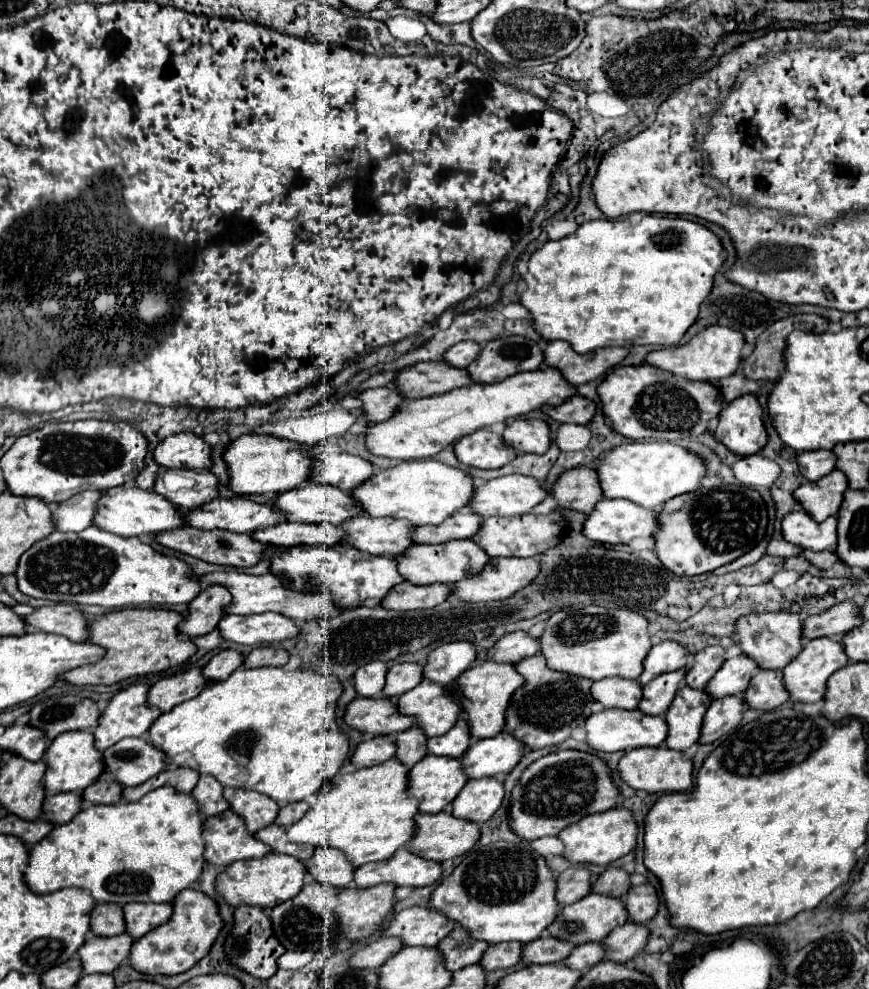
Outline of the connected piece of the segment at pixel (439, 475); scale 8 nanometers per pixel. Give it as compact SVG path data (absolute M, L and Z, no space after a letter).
M410 460L400 462L398 466L388 470L378 470L374 476L352 490L352 498L356 498L358 506L368 516L402 518L408 520L412 526L424 526L440 524L448 518L448 514L464 508L472 498L472 490L472 478L458 468L444 466L436 460Z

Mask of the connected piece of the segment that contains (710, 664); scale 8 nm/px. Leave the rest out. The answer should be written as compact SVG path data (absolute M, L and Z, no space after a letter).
M708 646L696 652L692 666L688 666L688 676L686 676L688 686L704 688L704 684L708 684L724 664L724 652L726 650L722 646Z

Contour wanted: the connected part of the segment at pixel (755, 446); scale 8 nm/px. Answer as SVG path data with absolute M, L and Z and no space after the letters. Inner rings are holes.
M744 394L730 402L718 416L718 426L712 436L722 442L732 454L758 454L766 444L762 424L762 408L754 394Z

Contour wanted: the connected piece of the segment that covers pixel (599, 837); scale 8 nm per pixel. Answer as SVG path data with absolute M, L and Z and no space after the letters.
M612 808L606 812L596 812L584 816L580 822L570 824L560 832L560 840L564 842L564 856L574 864L610 864L636 848L638 824L634 814L628 808Z

